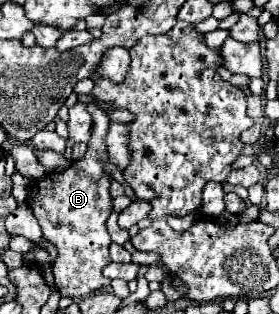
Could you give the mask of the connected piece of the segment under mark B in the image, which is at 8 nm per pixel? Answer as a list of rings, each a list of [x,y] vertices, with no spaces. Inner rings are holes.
[[[87,105],[87,111],[93,115],[93,131],[89,141],[89,151],[83,159],[73,161],[61,173],[49,173],[38,181],[30,184],[29,207],[41,229],[43,237],[57,247],[57,261],[55,261],[55,285],[61,295],[65,297],[87,297],[89,293],[101,289],[103,285],[111,285],[111,279],[103,277],[103,267],[111,261],[109,259],[109,245],[111,237],[107,233],[105,221],[113,211],[113,201],[109,199],[109,185],[111,177],[103,171],[103,163],[107,159],[105,151],[105,135],[109,127],[109,117],[95,105]]]

